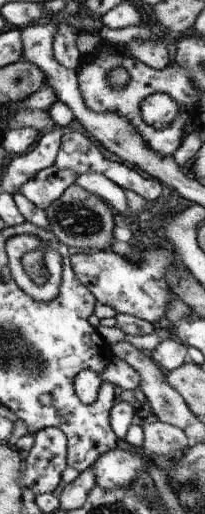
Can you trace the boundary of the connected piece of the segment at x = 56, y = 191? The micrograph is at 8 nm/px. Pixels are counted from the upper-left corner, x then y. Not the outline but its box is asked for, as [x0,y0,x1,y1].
[19,165,76,210]

